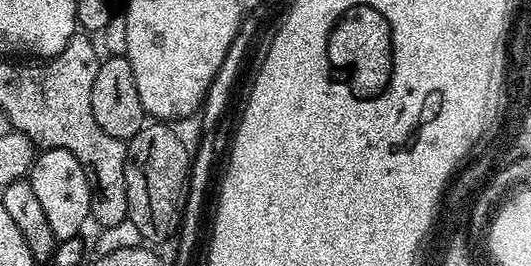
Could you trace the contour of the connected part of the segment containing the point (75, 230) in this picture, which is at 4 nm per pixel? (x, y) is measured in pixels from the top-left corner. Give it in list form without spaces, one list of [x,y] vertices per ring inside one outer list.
[[[44,149],[31,165],[29,180],[37,203],[41,203],[45,211],[45,219],[49,219],[49,227],[53,227],[55,238],[80,236],[84,232],[83,224],[88,224],[91,215],[89,179],[81,163],[64,149]]]

